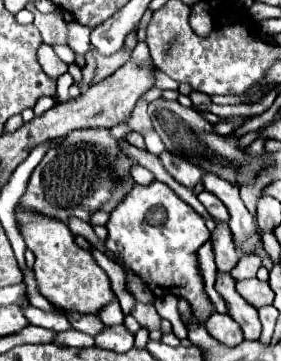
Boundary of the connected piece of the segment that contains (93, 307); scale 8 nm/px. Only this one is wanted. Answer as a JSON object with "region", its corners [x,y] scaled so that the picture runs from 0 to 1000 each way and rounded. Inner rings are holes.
{"region":[[[71,582],[57,587],[71,620],[71,648],[93,681],[121,698],[121,770],[135,781],[135,809],[206,859],[278,864],[278,870],[349,870],[370,848],[406,837],[406,809],[377,753],[342,731],[327,698],[292,693],[263,670],[263,648],[228,615],[185,609],[171,598]]]}

